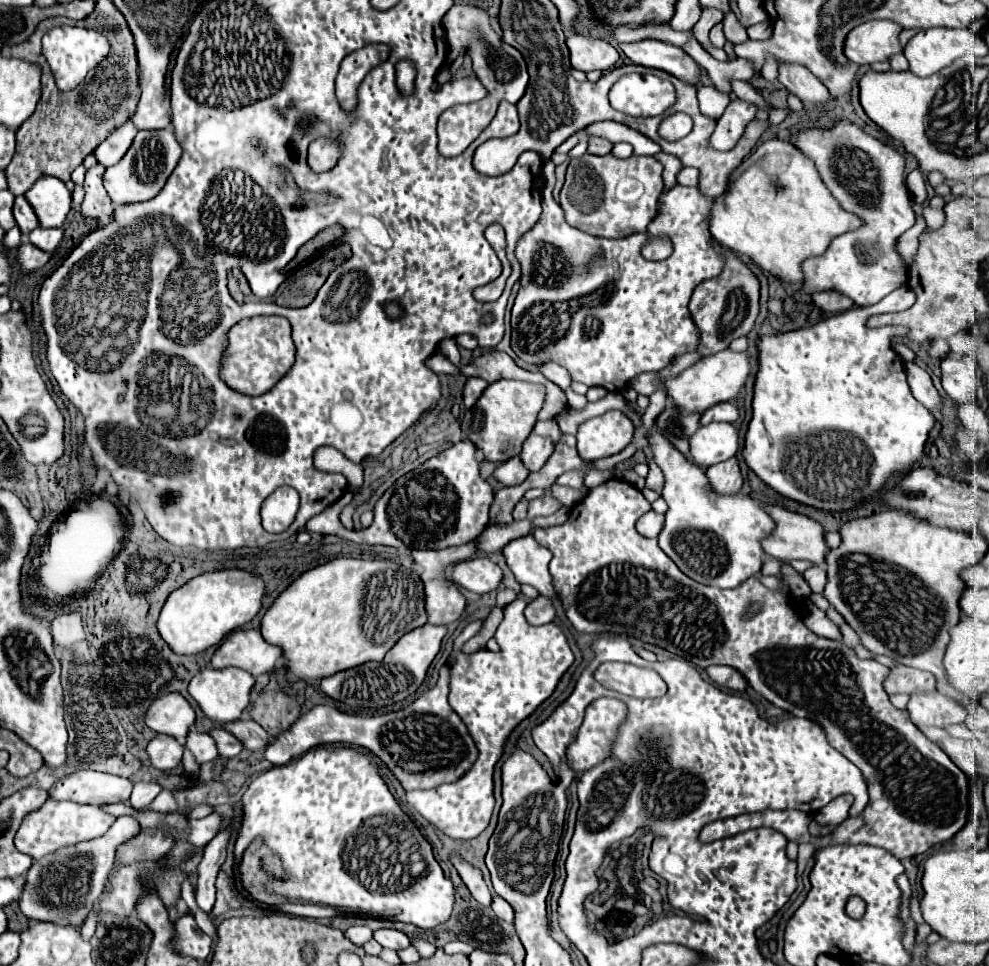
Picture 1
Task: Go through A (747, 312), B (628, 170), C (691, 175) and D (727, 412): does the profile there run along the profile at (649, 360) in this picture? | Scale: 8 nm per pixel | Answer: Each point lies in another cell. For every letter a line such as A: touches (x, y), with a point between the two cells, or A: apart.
A: touches (696, 287)
B: touches (601, 236)
C: touches (687, 185)
D: apart

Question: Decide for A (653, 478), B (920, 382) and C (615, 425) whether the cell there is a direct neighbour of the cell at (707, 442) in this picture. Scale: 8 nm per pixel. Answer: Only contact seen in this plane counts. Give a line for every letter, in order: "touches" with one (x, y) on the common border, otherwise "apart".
A: apart
B: apart
C: apart

